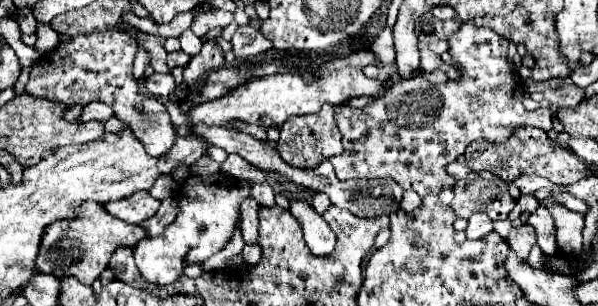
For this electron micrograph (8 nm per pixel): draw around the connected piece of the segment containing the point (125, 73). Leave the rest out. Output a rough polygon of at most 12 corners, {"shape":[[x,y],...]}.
{"shape":[[124,31],[70,37],[34,63],[26,91],[114,109],[152,157],[170,115],[134,107],[138,43]]}

